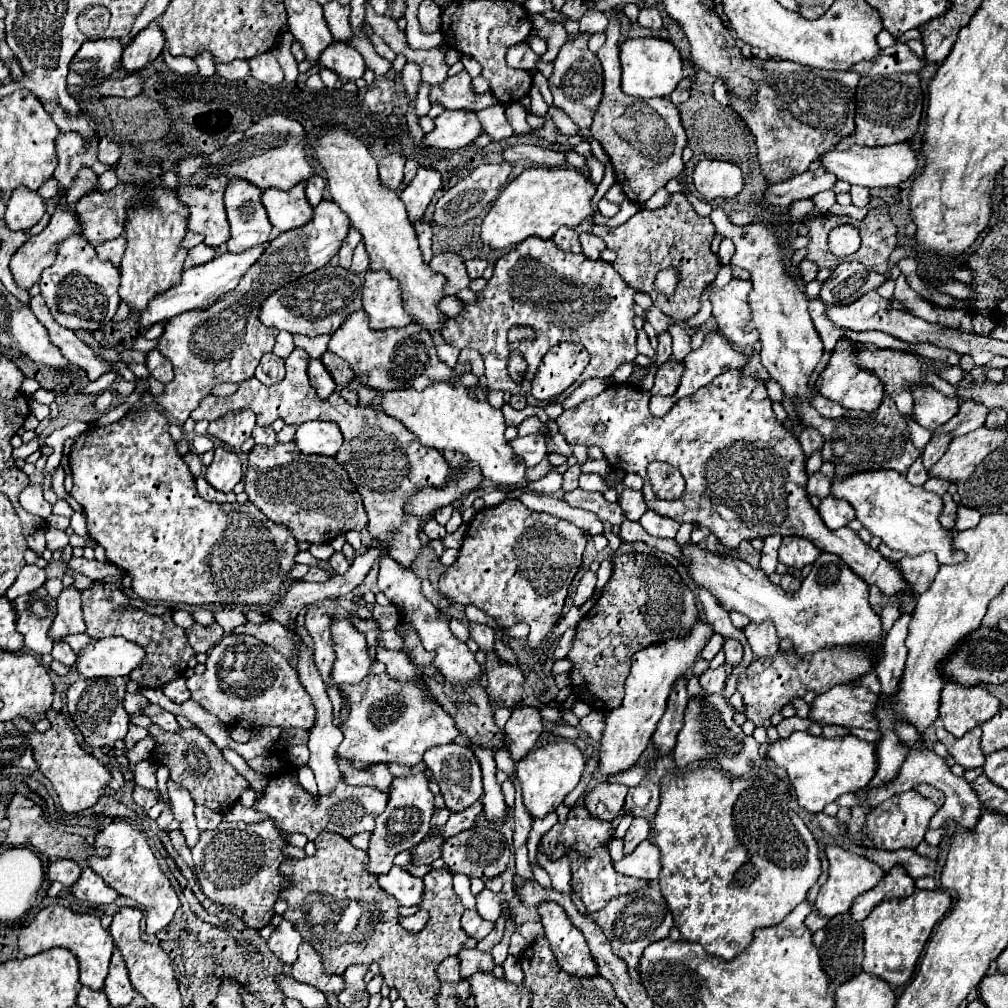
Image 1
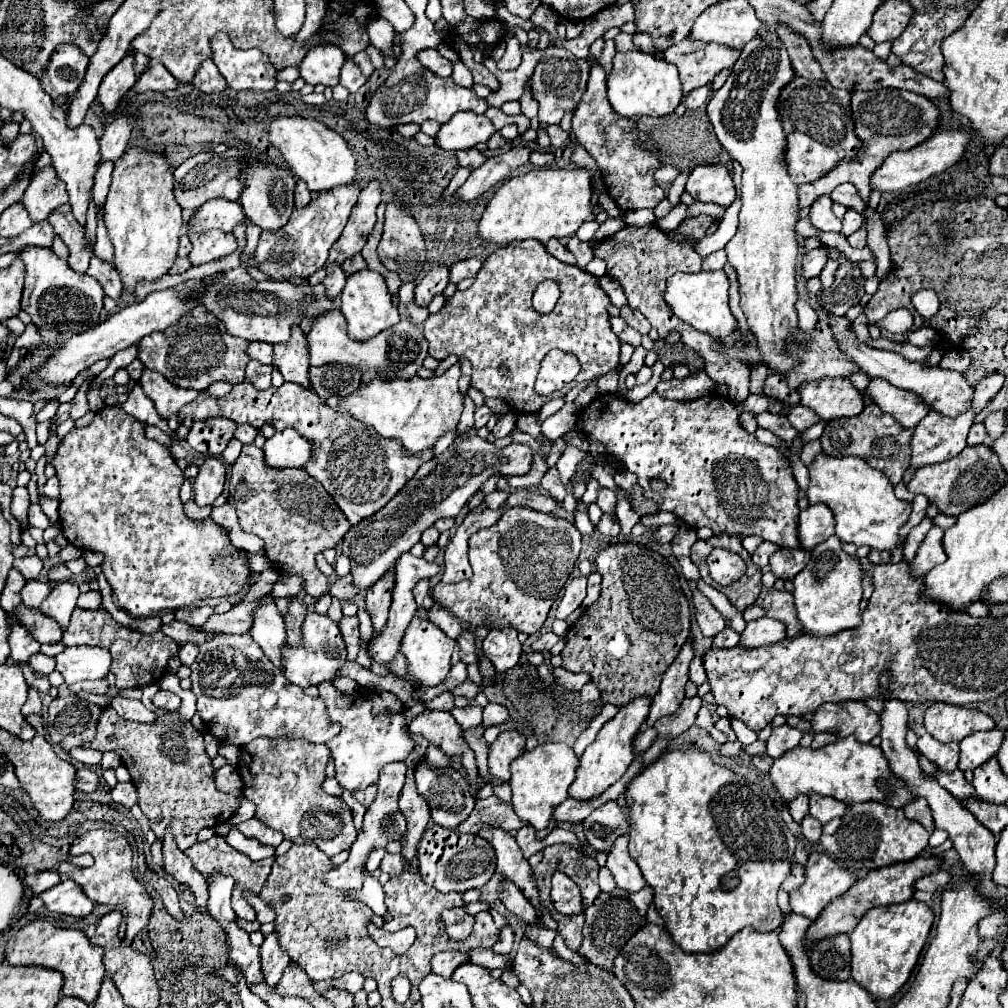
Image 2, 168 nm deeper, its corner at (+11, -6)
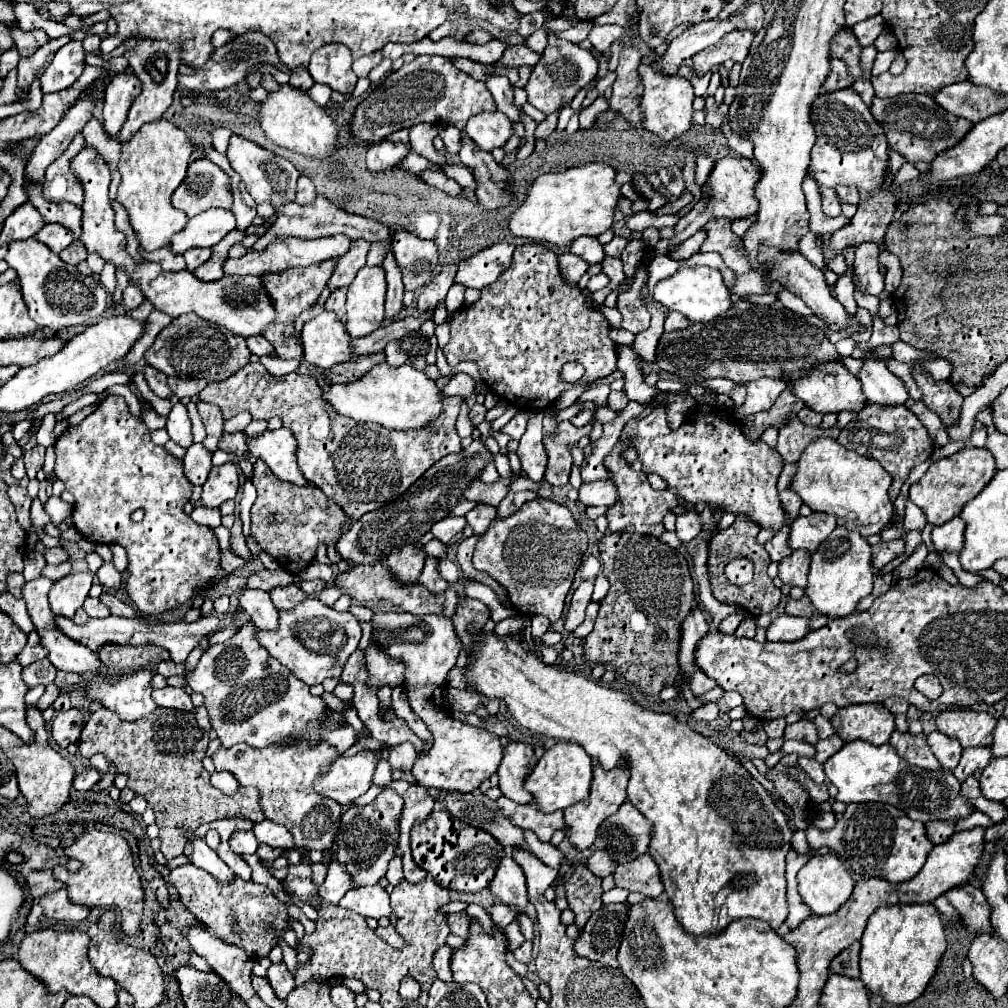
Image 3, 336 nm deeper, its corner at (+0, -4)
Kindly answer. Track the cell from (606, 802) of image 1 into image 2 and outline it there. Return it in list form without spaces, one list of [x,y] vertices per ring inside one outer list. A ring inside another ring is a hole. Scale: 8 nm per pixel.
[[[607,801],[603,807],[595,809],[585,821],[585,837],[597,851],[611,851],[615,839],[629,831],[627,815],[617,805],[617,801]]]

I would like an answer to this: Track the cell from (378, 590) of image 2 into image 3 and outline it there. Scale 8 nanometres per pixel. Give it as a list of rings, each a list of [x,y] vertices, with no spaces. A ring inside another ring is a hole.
[[[420,543],[402,545],[400,549],[396,549],[396,553],[388,555],[388,567],[402,583],[408,585],[412,581],[418,581],[424,567],[424,559],[426,553]]]

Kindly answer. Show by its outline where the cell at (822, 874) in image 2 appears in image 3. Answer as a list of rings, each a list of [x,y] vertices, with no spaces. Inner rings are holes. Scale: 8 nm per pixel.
[[[832,853],[814,855],[798,871],[798,891],[802,901],[816,915],[830,915],[846,903],[854,889],[854,879]]]

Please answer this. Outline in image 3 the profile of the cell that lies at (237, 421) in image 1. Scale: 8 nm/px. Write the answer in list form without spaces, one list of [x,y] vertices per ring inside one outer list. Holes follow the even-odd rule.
[[[198,401],[196,403],[196,409],[198,409],[198,415],[202,417],[202,423],[206,427],[206,439],[204,439],[204,447],[208,451],[216,451],[218,449],[218,441],[222,437],[222,427],[224,427],[224,419],[222,419],[222,413],[216,405],[210,405],[210,403],[202,403]]]

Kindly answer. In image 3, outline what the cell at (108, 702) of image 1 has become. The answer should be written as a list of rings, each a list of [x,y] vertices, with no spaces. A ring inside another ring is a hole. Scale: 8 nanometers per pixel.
[[[68,709],[64,713],[58,713],[50,727],[54,743],[62,749],[66,749],[70,743],[76,743],[82,733],[82,725],[84,725],[86,717],[88,717],[88,713],[78,711],[78,709]]]

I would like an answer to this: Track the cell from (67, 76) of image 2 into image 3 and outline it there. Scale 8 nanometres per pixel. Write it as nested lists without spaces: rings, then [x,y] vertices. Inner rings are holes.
[[[70,41],[56,51],[52,65],[40,77],[42,93],[56,93],[70,87],[84,71],[84,49],[80,41]]]

